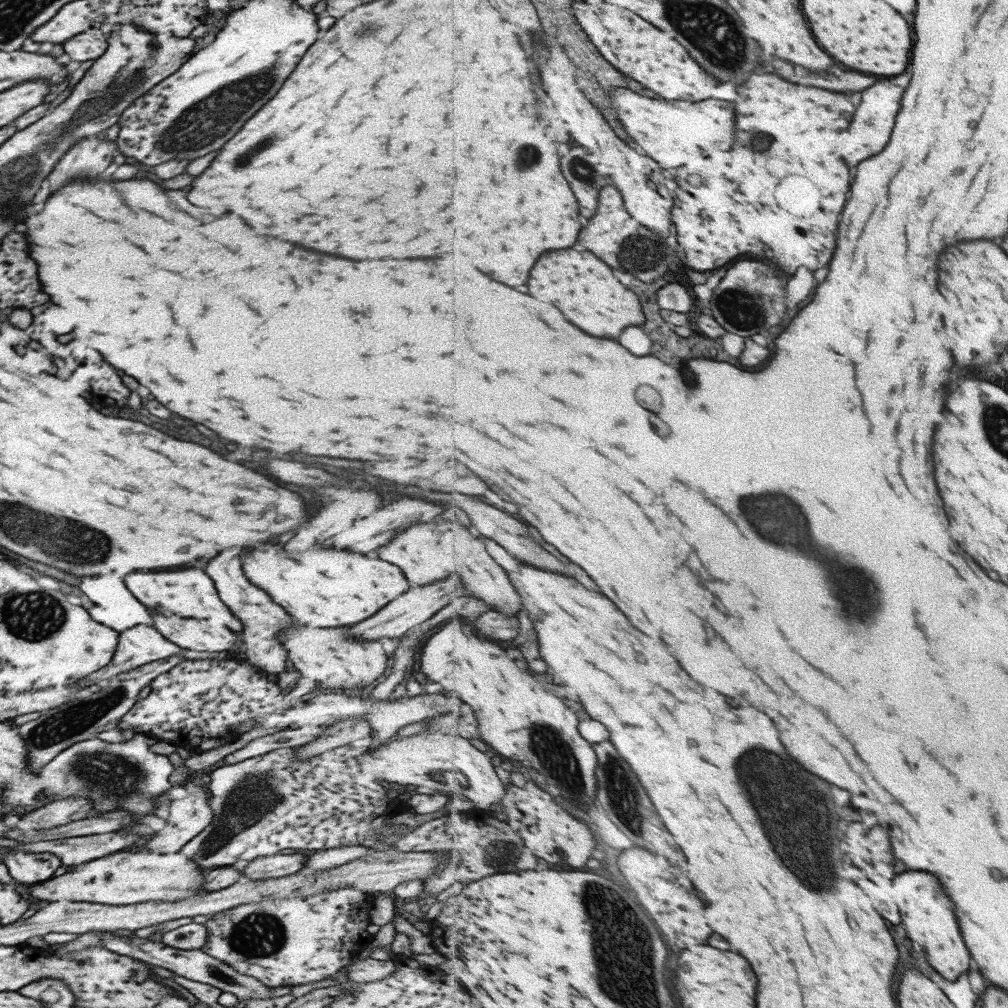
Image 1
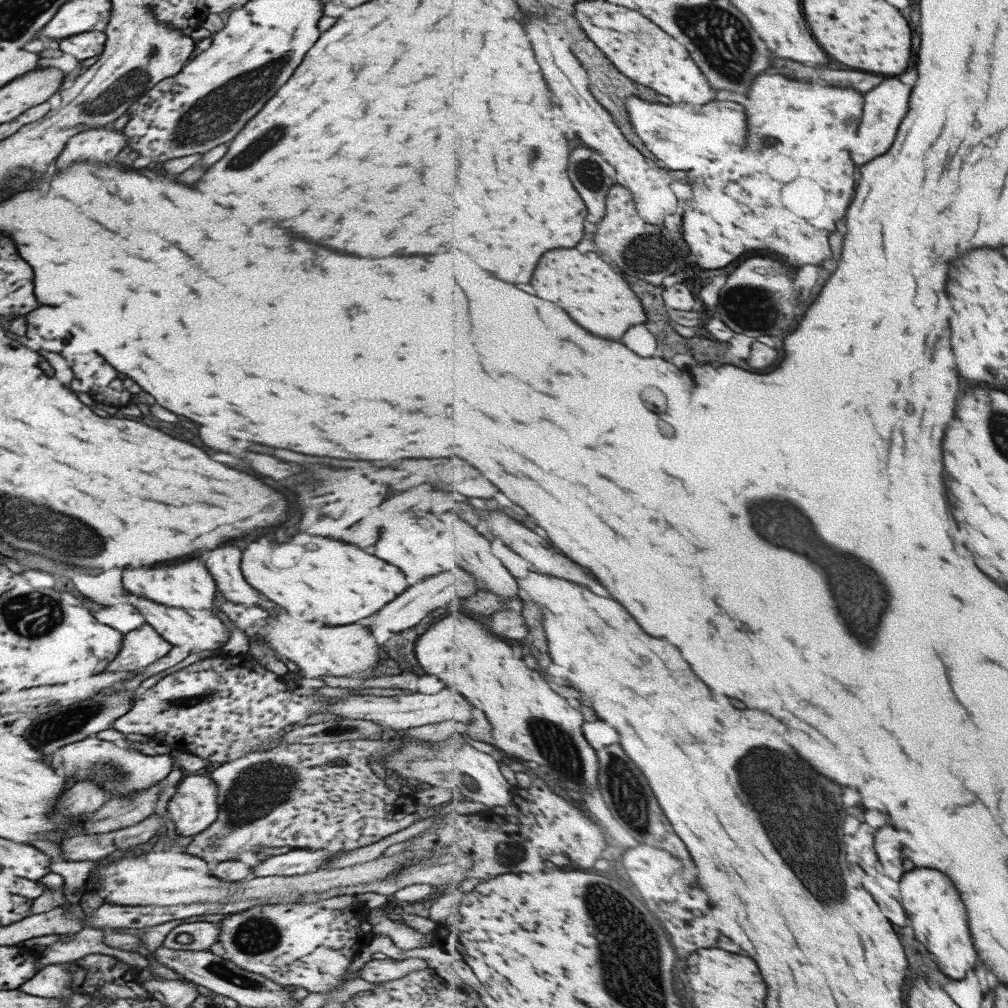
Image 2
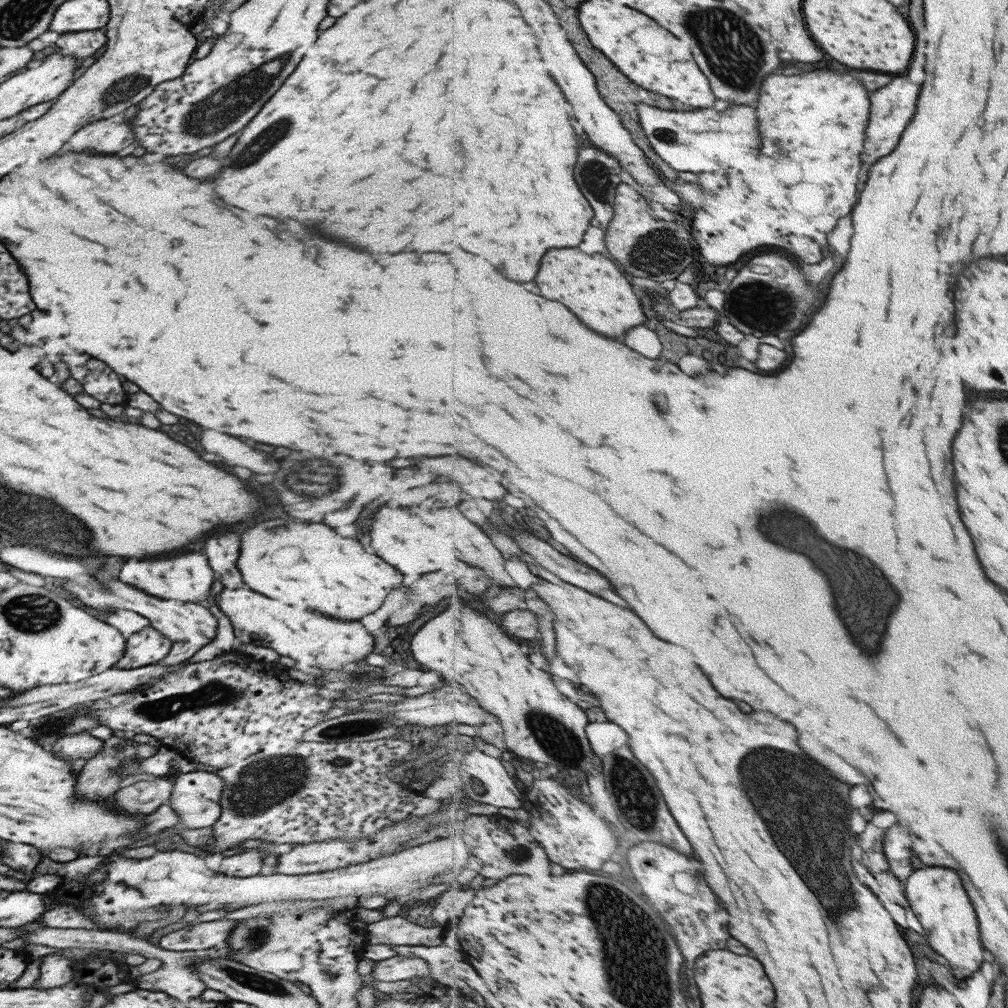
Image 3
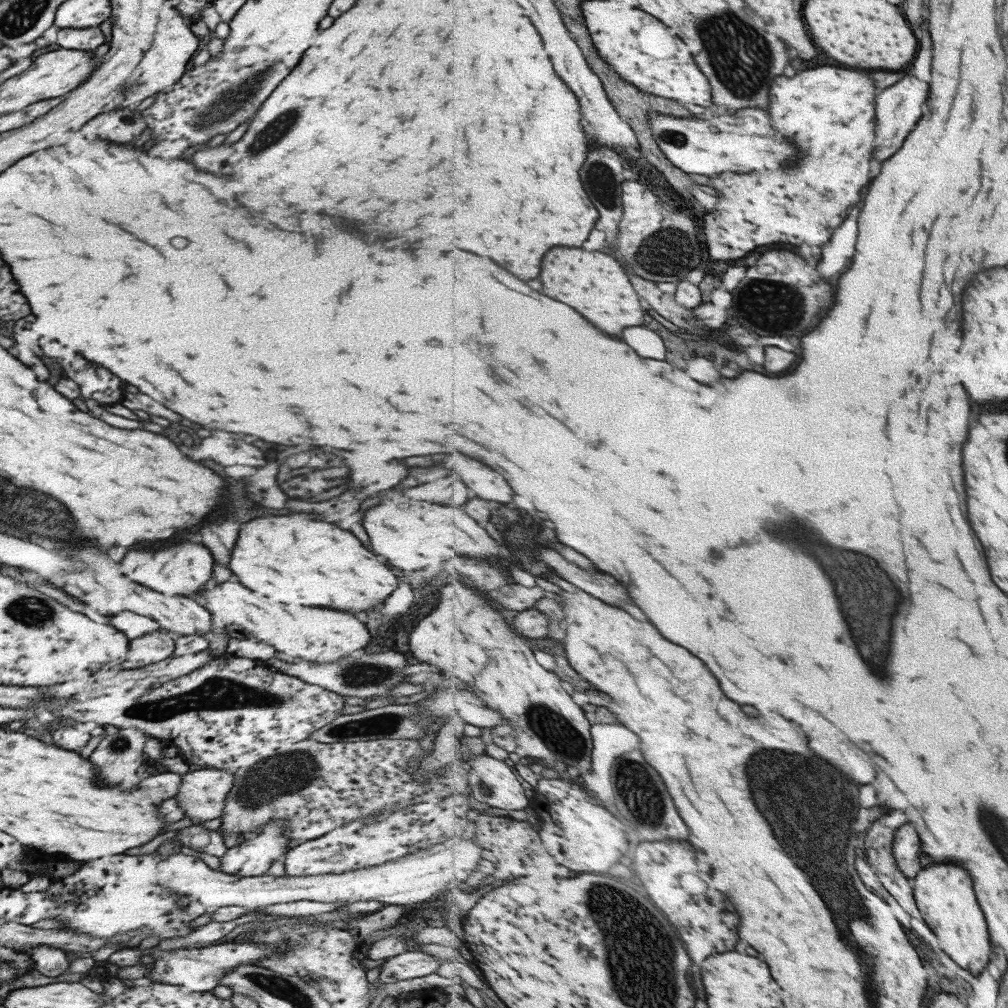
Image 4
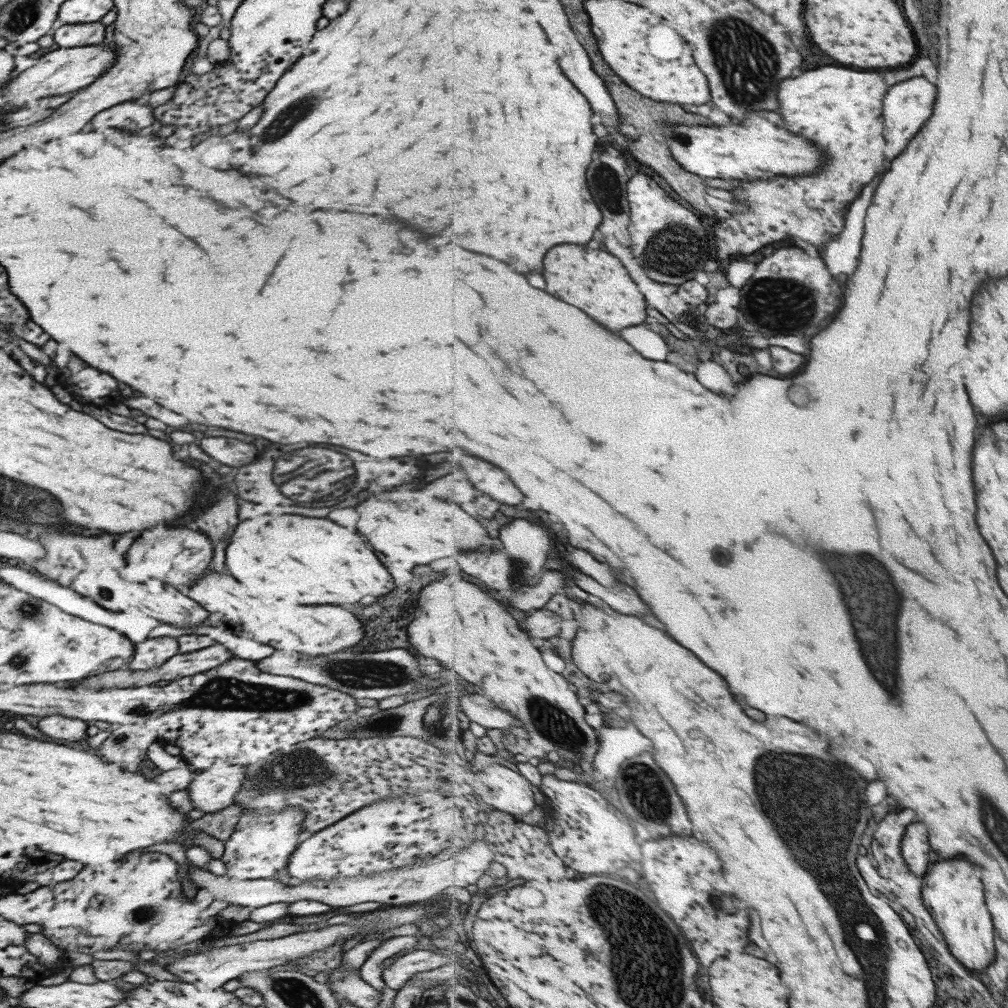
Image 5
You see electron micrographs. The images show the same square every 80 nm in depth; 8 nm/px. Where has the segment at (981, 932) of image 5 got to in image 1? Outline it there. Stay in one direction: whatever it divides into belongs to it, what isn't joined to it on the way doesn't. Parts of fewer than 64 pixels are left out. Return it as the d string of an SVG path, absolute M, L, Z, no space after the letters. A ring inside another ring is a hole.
M905 872L905 874L899 874L895 878L895 902L899 904L901 908L901 916L903 916L903 926L907 928L907 934L913 942L919 942L927 954L929 954L929 962L933 964L933 968L937 968L947 980L957 980L959 977L964 976L971 969L971 952L967 948L967 943L965 942L960 920L958 919L958 914L956 913L956 904L949 898L949 895L939 878L931 872Z

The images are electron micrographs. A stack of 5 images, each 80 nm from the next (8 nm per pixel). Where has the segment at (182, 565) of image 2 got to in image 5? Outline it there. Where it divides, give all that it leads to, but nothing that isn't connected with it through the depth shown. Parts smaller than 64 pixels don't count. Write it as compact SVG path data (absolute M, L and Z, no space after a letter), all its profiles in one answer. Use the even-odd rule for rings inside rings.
M185 526L153 528L149 532L139 534L139 538L129 546L125 560L127 564L149 564L145 566L145 576L141 576L141 580L151 578L165 582L169 588L175 588L175 586L189 586L205 572L205 566L211 560L211 550L213 548L209 538L197 530Z

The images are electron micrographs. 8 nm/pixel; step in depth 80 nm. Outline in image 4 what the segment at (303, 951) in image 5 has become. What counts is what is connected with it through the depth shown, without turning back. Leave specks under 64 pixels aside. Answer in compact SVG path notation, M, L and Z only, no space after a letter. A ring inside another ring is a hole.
M236 941L219 943L200 948L175 949L175 952L155 952L157 966L153 980L169 982L170 985L182 989L183 992L211 991L218 984L220 978L238 966L255 965L258 960L274 954L276 950L271 945L262 945L251 941Z

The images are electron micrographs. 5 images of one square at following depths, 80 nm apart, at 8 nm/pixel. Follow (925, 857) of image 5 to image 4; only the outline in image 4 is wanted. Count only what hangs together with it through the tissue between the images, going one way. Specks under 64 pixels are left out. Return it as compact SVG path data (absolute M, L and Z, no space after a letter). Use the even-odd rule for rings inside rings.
M913 824L901 826L894 840L894 855L898 860L898 865L910 879L915 878L925 868L921 864L921 854L924 848L921 846L917 828Z

